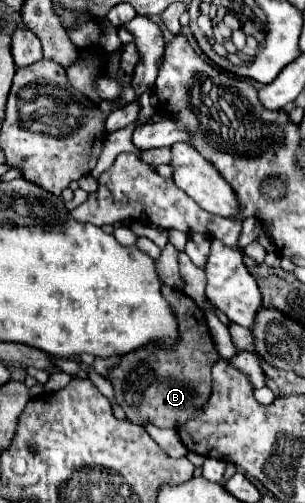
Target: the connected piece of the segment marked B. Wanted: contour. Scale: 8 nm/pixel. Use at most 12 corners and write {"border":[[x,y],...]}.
{"border":[[163,286],[179,342],[111,370],[137,426],[177,430],[211,396],[219,360],[205,312]]}

